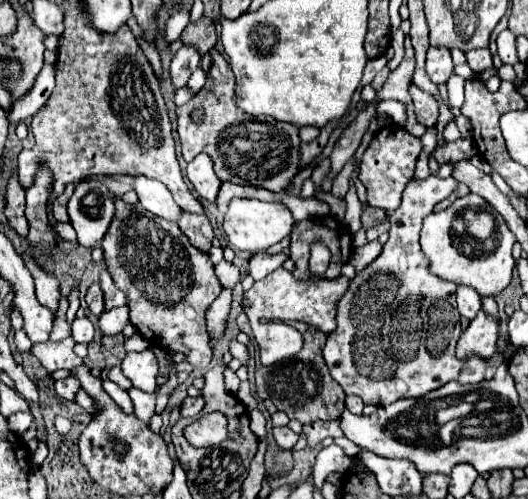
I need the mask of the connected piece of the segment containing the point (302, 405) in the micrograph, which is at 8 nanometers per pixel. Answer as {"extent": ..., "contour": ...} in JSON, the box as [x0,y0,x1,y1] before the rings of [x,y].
{"extent":[255,321,345,423],"contour":[[[291,321],[301,335],[303,335],[303,349],[295,355],[295,361],[301,365],[283,365],[283,367],[259,367],[255,369],[255,385],[257,395],[265,401],[271,399],[277,411],[287,413],[289,419],[297,419],[299,423],[313,423],[313,421],[335,421],[341,417],[345,409],[345,393],[337,381],[329,375],[329,369],[323,361],[321,349],[325,347],[327,335],[317,331],[311,325]]]}

